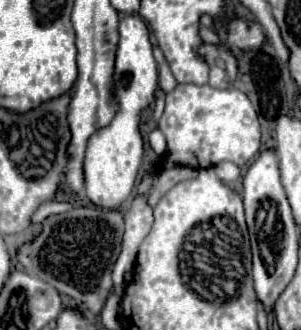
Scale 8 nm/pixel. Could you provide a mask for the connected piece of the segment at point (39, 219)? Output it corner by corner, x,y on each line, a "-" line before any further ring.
48,201
36,210
31,221
33,223
42,223
49,216
60,214
70,209
72,209
72,206
67,202

